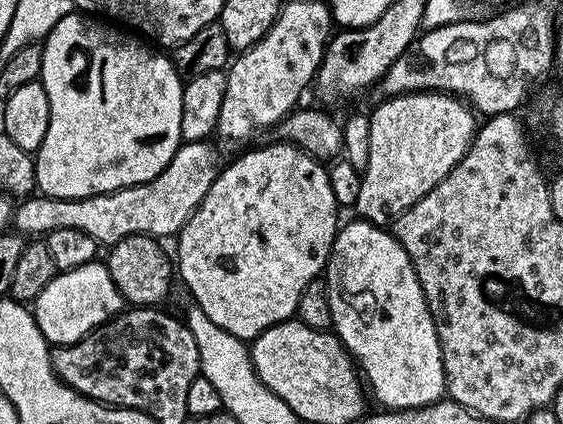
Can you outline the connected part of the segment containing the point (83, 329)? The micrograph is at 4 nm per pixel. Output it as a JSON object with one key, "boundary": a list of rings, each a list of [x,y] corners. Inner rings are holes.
{"boundary":[[[92,262],[68,272],[59,272],[33,301],[35,321],[51,346],[76,344],[82,336],[88,336],[93,329],[119,315],[124,308],[124,298],[113,284],[106,263],[103,262]]]}

